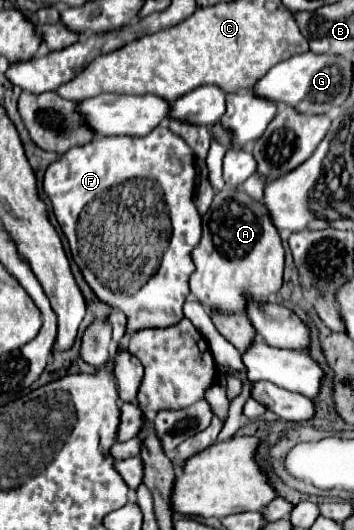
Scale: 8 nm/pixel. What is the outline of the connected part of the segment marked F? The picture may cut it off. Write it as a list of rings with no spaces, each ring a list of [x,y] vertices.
[[[160,123],[156,129],[152,129],[152,133],[144,135],[144,137],[98,137],[94,141],[90,141],[88,145],[80,145],[76,149],[68,149],[68,153],[64,153],[60,159],[56,159],[54,163],[48,165],[46,173],[44,173],[44,193],[48,195],[48,199],[52,201],[52,209],[54,215],[62,227],[62,233],[68,239],[70,245],[70,253],[74,263],[78,265],[82,277],[86,279],[88,287],[92,289],[92,293],[106,305],[120,309],[126,315],[126,335],[124,339],[128,339],[132,333],[136,333],[136,329],[154,329],[154,327],[168,327],[168,325],[176,325],[176,321],[180,321],[182,315],[182,305],[186,295],[190,293],[188,289],[188,279],[194,271],[194,263],[192,263],[192,249],[198,245],[200,235],[202,235],[202,219],[200,213],[192,201],[194,197],[194,185],[196,185],[196,161],[194,161],[194,153],[192,149],[188,149],[186,141],[172,133],[168,129],[166,123]]]

